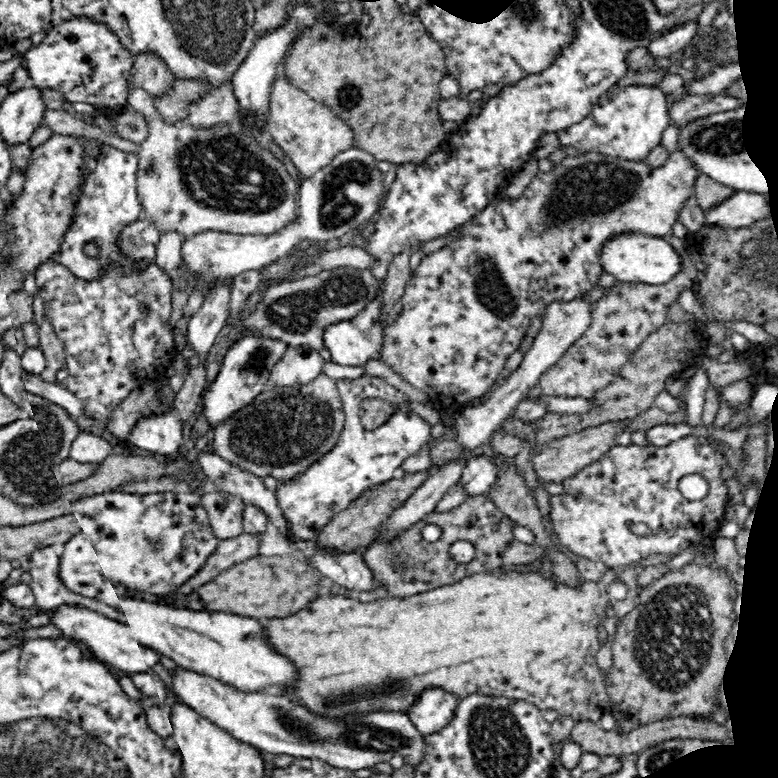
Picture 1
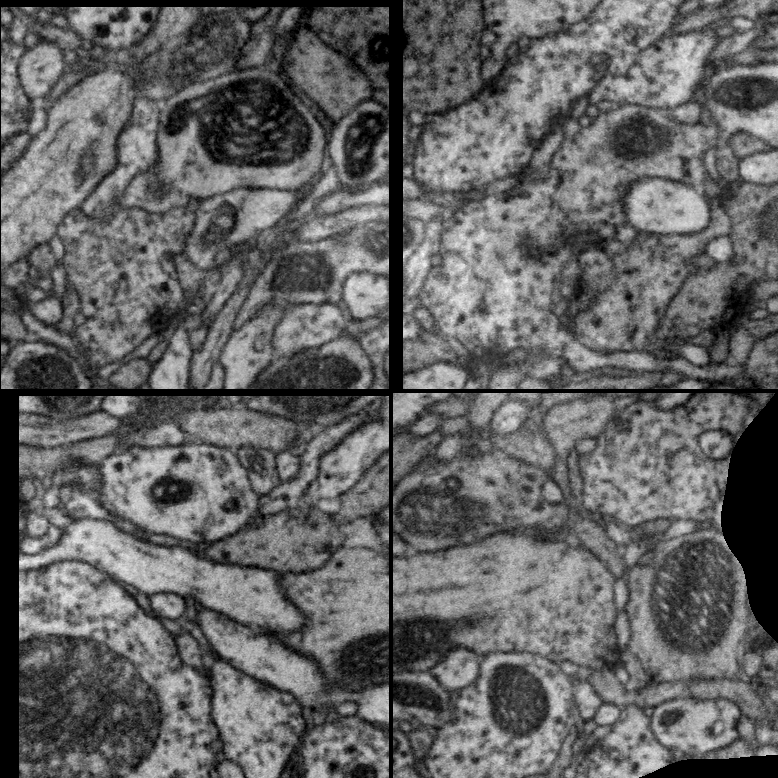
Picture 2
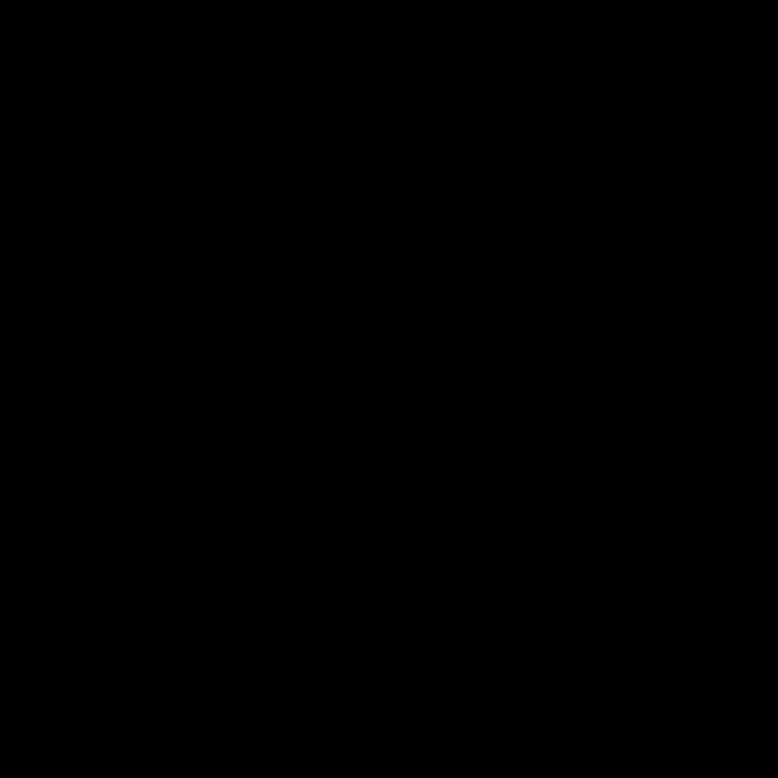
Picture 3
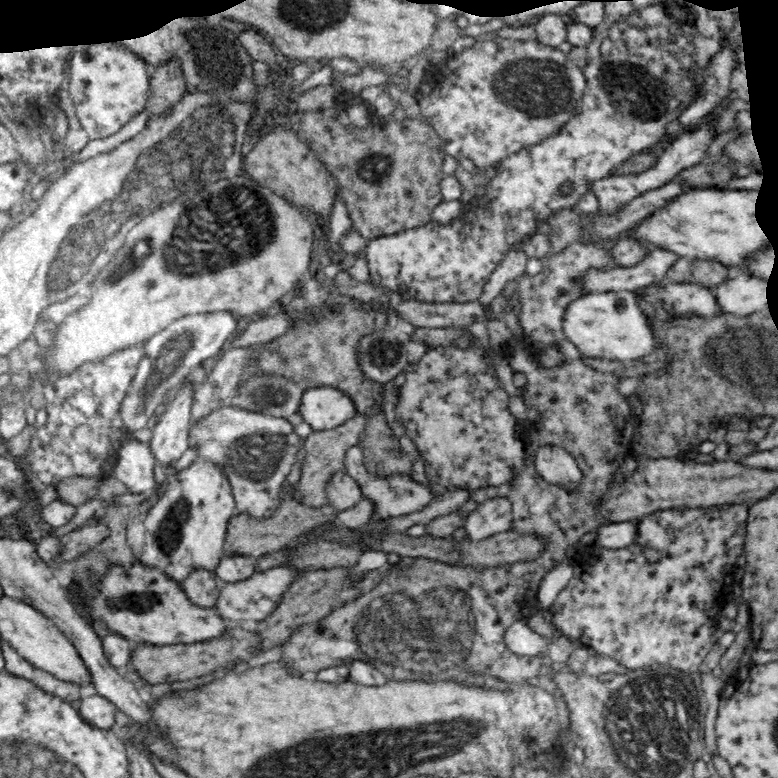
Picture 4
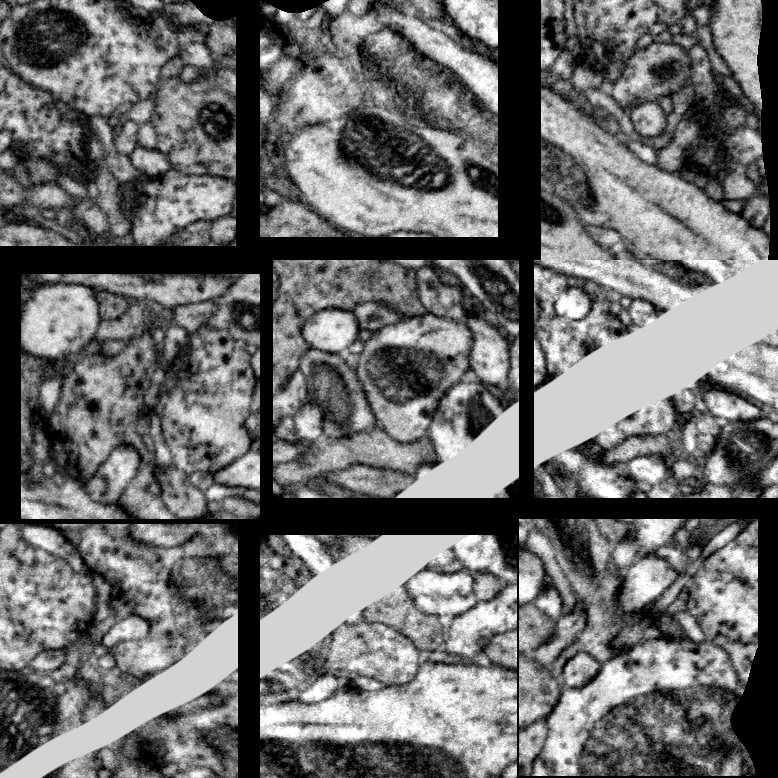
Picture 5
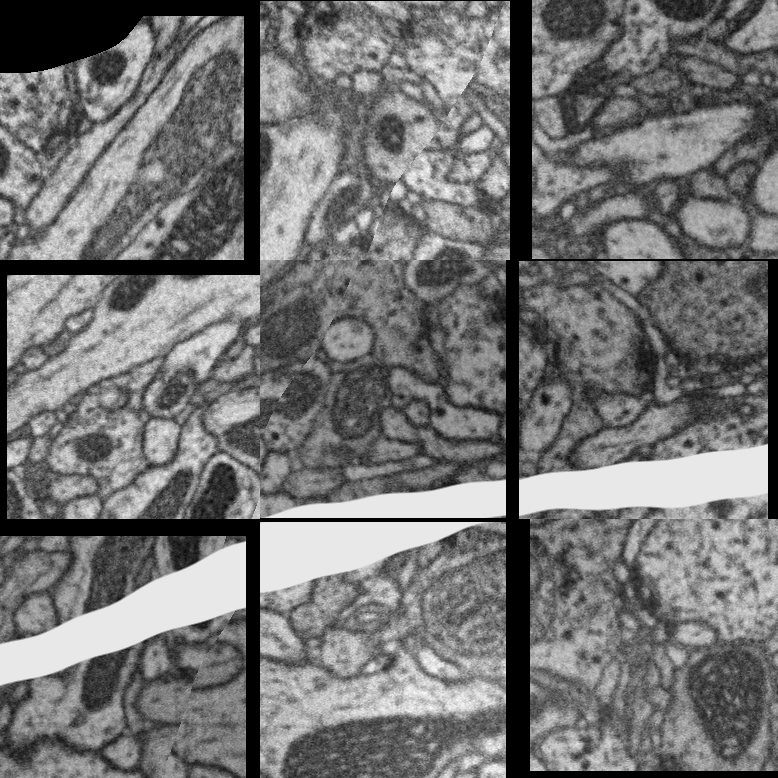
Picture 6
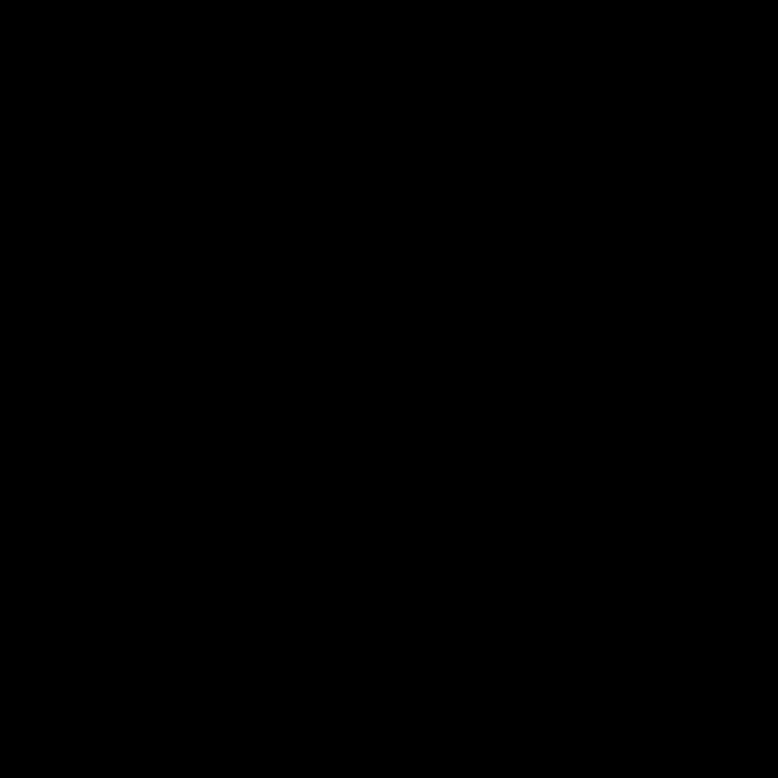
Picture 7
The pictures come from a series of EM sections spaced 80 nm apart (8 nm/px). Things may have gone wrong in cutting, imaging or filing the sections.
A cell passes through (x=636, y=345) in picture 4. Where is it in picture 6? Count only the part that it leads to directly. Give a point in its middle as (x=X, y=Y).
(x=642, y=251)

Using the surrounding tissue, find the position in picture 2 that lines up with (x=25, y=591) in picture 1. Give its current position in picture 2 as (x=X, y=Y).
(x=53, y=510)

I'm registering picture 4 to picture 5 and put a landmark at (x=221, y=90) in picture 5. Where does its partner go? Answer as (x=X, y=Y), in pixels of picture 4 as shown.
(x=371, y=143)

